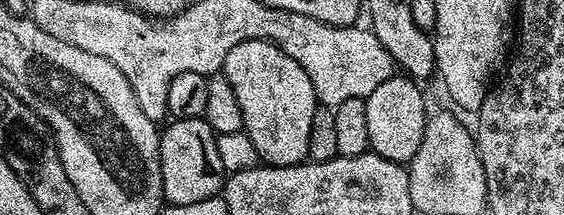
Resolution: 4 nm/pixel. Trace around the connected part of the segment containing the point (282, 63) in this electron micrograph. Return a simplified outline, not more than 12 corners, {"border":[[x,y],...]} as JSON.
{"border":[[268,39],[227,53],[243,130],[270,167],[306,162],[318,101]]}

